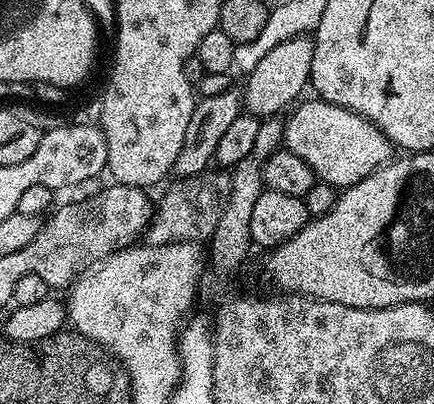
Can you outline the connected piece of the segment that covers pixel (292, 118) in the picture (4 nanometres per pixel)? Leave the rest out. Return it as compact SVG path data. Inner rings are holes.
M319 99L311 100L301 100L287 114L289 117L286 117L284 127L284 145L294 151L298 159L306 159L319 180L343 191L366 179L366 175L370 175L375 169L388 164L394 146L373 121L367 121L365 117L349 109Z

